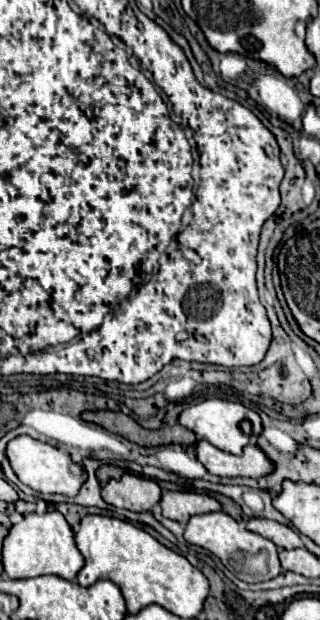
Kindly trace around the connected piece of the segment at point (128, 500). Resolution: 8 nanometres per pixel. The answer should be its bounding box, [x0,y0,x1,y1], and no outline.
[103,474,161,512]

